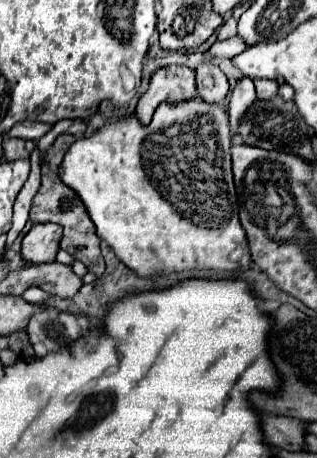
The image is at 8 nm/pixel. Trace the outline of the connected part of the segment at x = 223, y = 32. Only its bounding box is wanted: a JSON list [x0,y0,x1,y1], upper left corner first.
[217,19,237,41]

